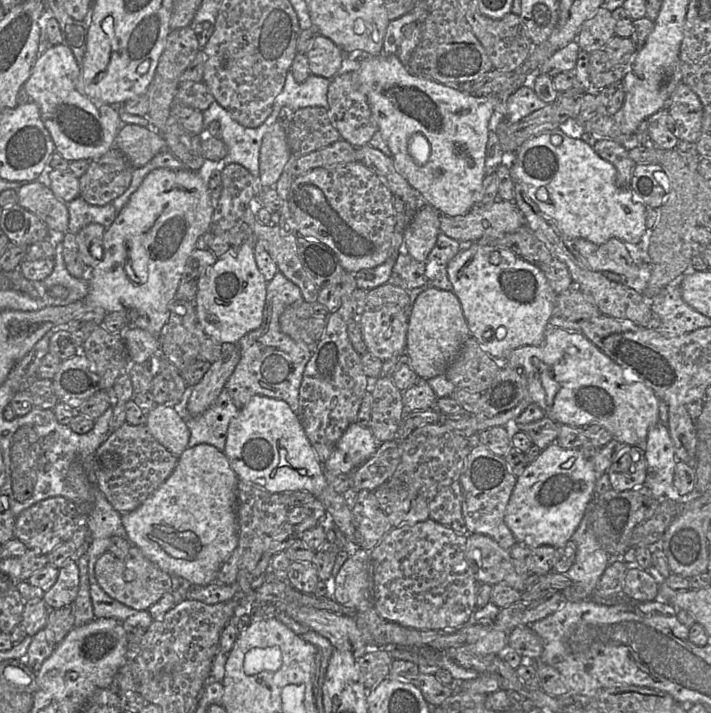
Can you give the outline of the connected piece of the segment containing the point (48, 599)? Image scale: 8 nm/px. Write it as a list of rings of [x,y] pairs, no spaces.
[[[76,561],[59,569],[55,584],[44,593],[43,600],[53,609],[71,606],[79,591],[80,576]]]

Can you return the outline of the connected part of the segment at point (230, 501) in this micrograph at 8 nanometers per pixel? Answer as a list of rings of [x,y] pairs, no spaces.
[[[209,444],[187,448],[179,457],[172,474],[137,509],[122,514],[130,543],[172,578],[182,578],[191,586],[216,582],[222,565],[236,549],[239,540],[237,486],[239,478],[224,452]]]

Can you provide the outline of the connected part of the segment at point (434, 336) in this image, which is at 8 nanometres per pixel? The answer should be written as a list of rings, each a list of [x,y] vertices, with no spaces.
[[[429,286],[418,295],[410,313],[405,353],[415,373],[428,380],[445,374],[470,336],[457,296],[451,291]]]

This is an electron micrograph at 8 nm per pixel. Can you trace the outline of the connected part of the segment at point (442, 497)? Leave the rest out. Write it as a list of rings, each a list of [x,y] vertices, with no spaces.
[[[459,481],[443,488],[429,503],[429,518],[461,535],[469,532],[462,513],[462,495]]]

